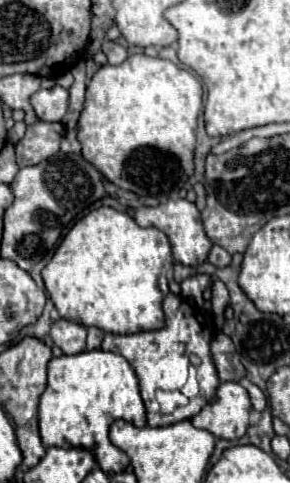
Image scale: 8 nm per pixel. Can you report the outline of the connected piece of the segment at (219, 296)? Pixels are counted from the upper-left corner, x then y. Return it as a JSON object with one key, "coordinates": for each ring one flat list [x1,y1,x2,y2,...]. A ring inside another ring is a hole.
{"coordinates":[[214,279,214,291,212,291,212,311,214,311,214,315,222,317,228,301,230,301,230,297,228,297,226,285,220,279]]}

